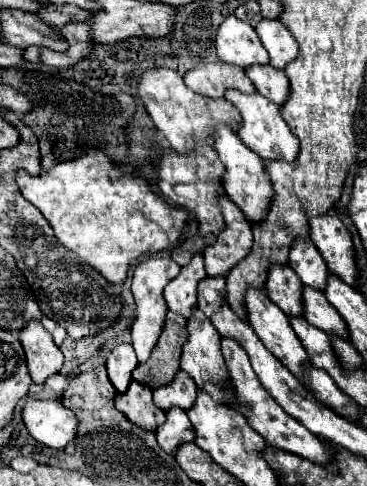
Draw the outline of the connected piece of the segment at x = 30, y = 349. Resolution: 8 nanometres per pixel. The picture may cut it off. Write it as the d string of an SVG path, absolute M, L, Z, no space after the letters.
M29 322L19 334L27 356L27 368L35 384L45 384L45 380L57 374L63 366L63 354L55 346L51 334L41 326L41 322Z

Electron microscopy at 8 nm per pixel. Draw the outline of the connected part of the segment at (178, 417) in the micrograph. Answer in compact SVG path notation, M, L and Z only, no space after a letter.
M171 408L169 412L165 412L165 418L167 418L165 424L157 428L157 442L167 454L173 456L179 444L195 438L195 432L193 426L189 424L185 410L181 408Z

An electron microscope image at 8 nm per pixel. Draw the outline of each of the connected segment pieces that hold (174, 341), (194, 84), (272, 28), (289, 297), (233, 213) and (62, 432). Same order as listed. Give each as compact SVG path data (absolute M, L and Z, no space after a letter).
M167 312L165 328L145 364L137 364L133 378L151 388L169 384L179 368L181 346L187 340L187 322L175 312Z
M201 62L187 70L183 80L191 90L213 98L221 98L223 90L227 88L237 88L241 92L255 90L253 82L245 76L243 68L225 62Z
M261 20L255 26L259 40L263 42L265 50L269 52L269 60L275 68L285 68L287 62L291 62L299 48L295 38L291 36L291 32L279 22L279 20Z
M273 264L269 268L269 276L265 282L267 296L285 312L285 314L301 314L301 280L293 272L289 264Z
M219 194L217 200L225 226L219 232L217 242L203 250L207 276L225 276L229 268L233 268L233 264L247 256L253 242L251 224L247 222L245 214L237 208L237 204L233 204L225 194Z
M29 400L23 422L29 434L49 448L65 448L75 440L77 418L59 400Z

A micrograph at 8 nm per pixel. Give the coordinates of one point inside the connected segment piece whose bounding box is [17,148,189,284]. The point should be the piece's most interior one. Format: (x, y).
(111, 218)

